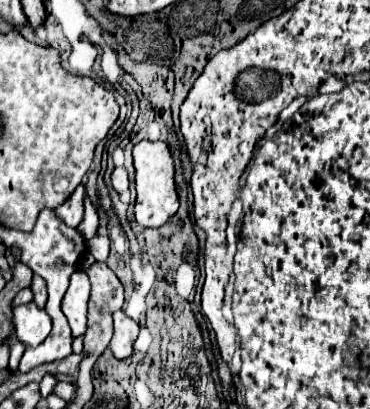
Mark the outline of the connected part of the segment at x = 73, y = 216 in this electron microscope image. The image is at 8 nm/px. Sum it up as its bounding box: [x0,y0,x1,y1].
[56,185,84,227]

